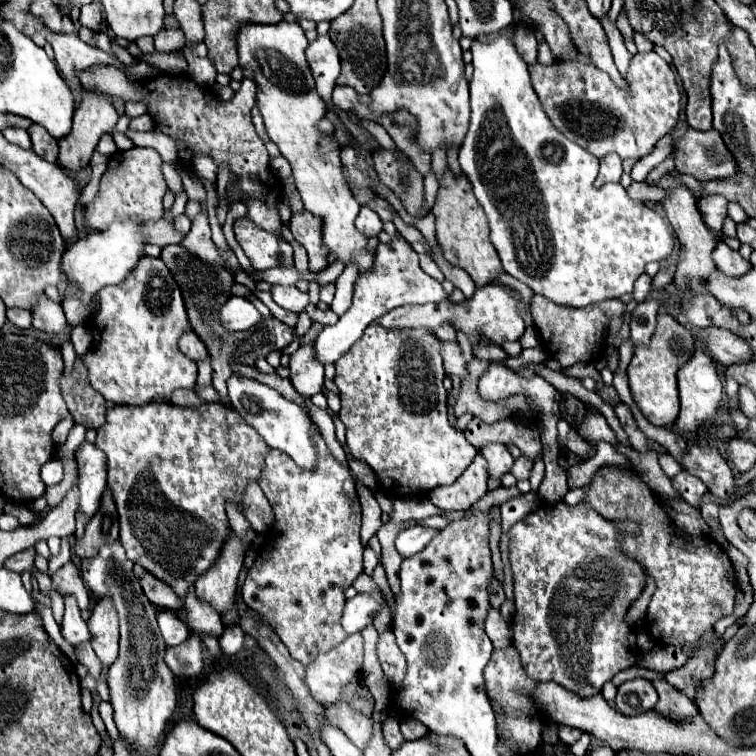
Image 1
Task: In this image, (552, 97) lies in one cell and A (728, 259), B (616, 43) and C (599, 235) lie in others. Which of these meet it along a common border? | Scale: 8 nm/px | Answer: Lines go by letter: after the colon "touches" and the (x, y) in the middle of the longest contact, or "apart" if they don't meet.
A: apart
B: touches (628, 65)
C: touches (553, 123)

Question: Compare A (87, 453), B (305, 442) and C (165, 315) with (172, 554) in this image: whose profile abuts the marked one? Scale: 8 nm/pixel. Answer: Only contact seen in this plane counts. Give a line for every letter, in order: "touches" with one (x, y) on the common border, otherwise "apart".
A: touches (105, 462)
B: touches (251, 427)
C: touches (133, 405)

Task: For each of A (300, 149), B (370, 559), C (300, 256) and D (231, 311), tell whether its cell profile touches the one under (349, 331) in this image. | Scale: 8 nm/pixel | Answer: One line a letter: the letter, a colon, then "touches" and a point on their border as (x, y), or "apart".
A: touches (372, 263)
B: apart
C: apart
D: apart

